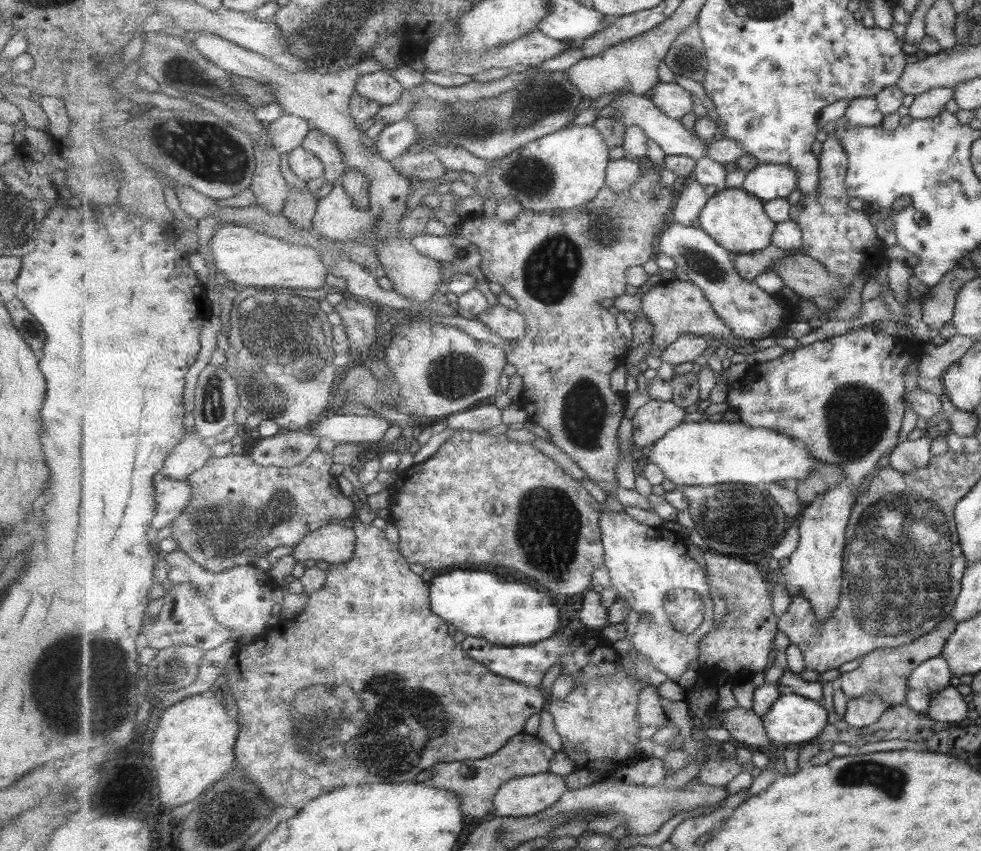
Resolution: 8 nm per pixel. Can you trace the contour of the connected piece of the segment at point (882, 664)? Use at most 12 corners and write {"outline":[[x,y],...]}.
{"outline":[[949,618],[909,644],[878,648],[841,675],[848,699],[873,693],[905,705],[908,678],[937,657]]}

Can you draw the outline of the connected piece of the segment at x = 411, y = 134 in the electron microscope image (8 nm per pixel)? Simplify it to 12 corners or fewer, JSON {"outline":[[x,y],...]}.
{"outline":[[413,122],[387,125],[375,144],[385,160],[419,142]]}

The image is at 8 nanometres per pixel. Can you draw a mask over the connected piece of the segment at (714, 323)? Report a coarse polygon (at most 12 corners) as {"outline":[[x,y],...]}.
{"outline":[[662,280],[643,297],[662,351],[689,334],[734,337],[704,290]]}

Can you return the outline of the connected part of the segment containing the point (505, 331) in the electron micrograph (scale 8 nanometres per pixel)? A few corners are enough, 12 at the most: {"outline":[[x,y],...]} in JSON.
{"outline":[[501,304],[476,318],[501,338],[521,339],[525,317]]}

